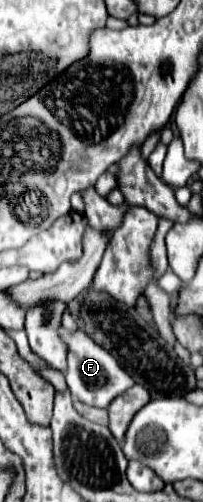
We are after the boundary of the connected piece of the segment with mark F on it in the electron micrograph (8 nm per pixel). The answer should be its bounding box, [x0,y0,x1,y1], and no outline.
[62,328,134,406]

